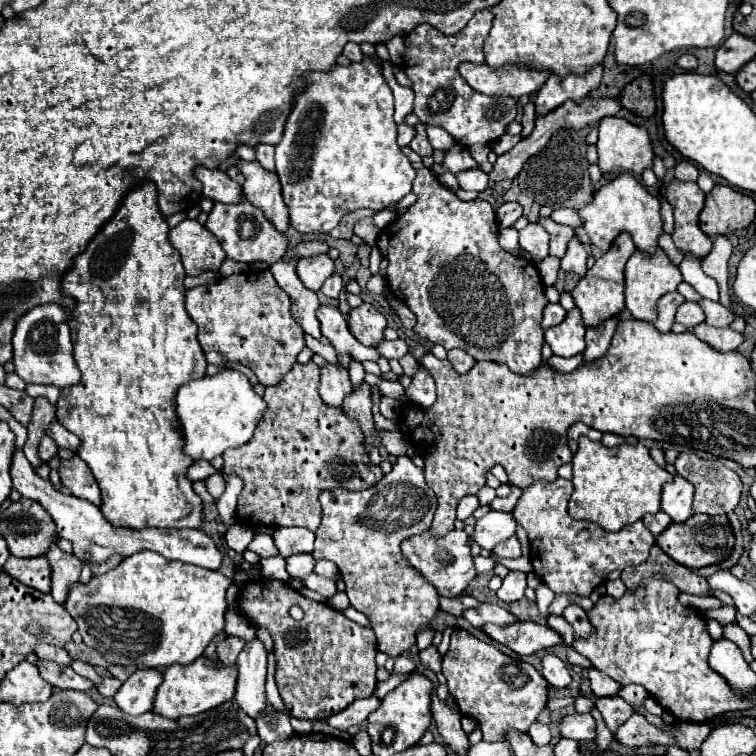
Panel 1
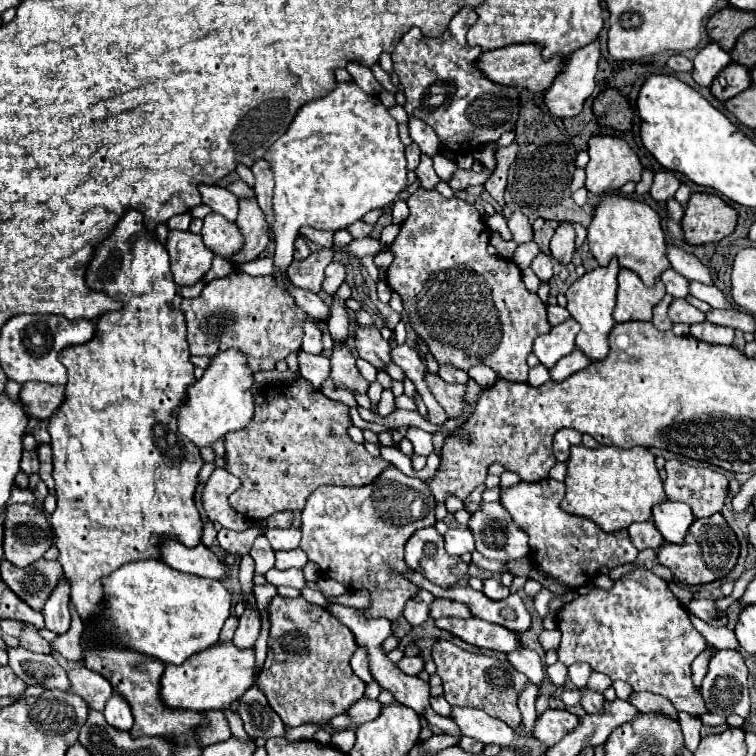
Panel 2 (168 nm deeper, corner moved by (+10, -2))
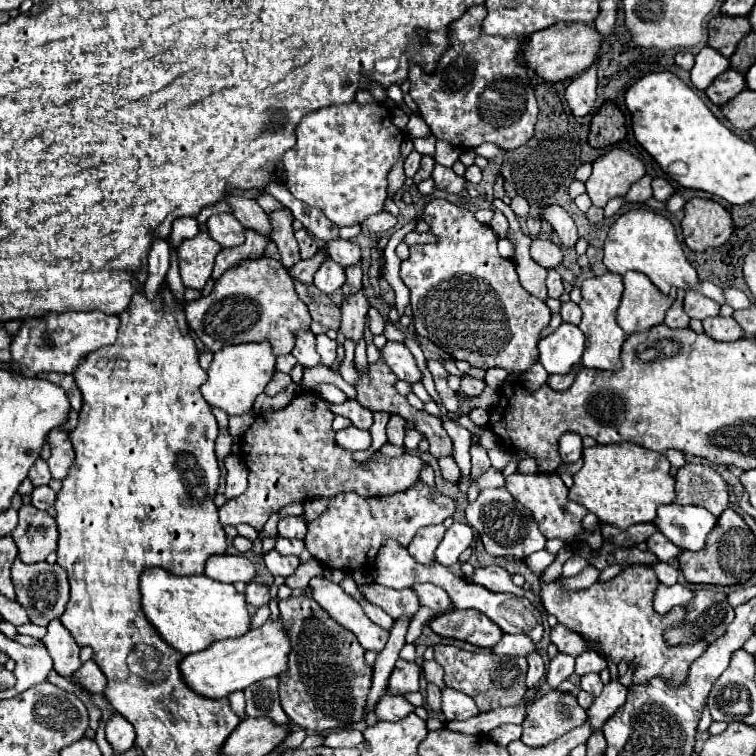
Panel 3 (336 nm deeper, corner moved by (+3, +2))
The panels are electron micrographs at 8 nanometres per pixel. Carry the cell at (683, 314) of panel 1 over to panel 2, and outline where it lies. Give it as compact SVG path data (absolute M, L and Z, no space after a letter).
M674 300L670 304L668 316L672 322L686 322L686 324L696 324L706 320L706 316L698 308L694 308L688 300Z

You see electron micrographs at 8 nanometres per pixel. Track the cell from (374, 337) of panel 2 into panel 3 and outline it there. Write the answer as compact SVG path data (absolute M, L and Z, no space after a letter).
M389 340L381 348L381 358L385 360L385 364L393 370L393 374L399 380L405 380L409 384L421 380L421 372L417 370L415 358L411 356L411 352L407 350L407 346L403 342L391 342Z

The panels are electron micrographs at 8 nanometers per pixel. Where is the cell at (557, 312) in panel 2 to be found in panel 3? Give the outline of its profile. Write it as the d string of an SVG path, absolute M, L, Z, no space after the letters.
M573 302L561 304L561 318L563 318L563 322L579 324L581 322L581 310L579 310L579 306L573 304Z

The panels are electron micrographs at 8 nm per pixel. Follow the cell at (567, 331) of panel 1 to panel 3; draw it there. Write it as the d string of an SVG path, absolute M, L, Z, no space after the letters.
M563 322L553 334L539 340L539 362L549 374L567 374L575 364L581 364L581 354L585 350L585 336L579 326Z

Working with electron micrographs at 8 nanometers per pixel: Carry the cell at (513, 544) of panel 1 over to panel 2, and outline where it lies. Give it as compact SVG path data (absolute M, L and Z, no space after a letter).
M482 502L470 516L468 530L476 540L476 550L492 560L518 560L530 554L526 532L512 520L500 502Z

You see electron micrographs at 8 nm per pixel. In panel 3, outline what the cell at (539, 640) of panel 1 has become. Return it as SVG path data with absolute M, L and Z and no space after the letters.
M471 610L445 612L441 616L435 616L429 626L439 636L457 638L481 648L493 648L503 636L497 624L491 624L491 620L487 620L487 616L483 616L481 612Z

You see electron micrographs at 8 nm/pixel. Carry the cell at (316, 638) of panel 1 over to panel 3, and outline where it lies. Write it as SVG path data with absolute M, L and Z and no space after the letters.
M299 596L279 600L281 622L291 642L287 672L281 672L279 694L285 714L309 732L347 728L363 718L363 706L371 688L373 670L363 660L363 646L353 632L337 624L313 598Z

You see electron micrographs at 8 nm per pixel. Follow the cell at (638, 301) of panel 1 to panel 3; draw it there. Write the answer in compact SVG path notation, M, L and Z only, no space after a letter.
M635 270L623 274L625 292L617 308L617 324L627 332L645 332L647 328L661 324L667 308L673 304L677 289L673 287L669 296L661 294L645 274Z

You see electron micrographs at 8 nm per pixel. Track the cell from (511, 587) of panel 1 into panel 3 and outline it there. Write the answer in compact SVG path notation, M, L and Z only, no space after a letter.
M501 566L477 568L471 582L481 584L481 586L485 586L491 592L511 592L511 594L517 594L517 596L529 596L523 588L519 588L519 586L515 586L511 582L511 574L505 568L501 568Z

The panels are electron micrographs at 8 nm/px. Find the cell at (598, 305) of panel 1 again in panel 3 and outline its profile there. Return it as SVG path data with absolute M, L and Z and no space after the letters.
M605 272L603 276L593 276L583 280L581 284L581 324L579 328L583 330L587 344L585 344L585 352L583 352L583 366L587 368L597 368L597 370L619 370L621 368L621 360L619 360L619 350L627 338L627 334L623 332L623 328L617 324L615 320L615 312L619 308L621 302L621 294L623 294L623 278L619 274L613 272Z

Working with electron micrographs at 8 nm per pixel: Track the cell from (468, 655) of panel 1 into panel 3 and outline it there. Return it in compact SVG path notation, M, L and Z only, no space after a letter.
M437 644L435 646L435 662L443 666L445 670L445 684L453 690L459 690L467 696L471 696L481 712L505 708L505 706L521 706L525 698L525 672L527 672L527 660L513 658L513 656L495 656L495 654L477 654L467 652L457 646L449 644Z

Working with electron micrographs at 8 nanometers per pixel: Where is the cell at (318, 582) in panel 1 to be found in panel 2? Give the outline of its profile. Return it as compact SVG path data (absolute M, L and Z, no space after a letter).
M270 568L266 580L274 586L292 586L292 588L298 588L298 590L302 590L306 586L306 578L304 578L300 568L288 568L288 570Z

